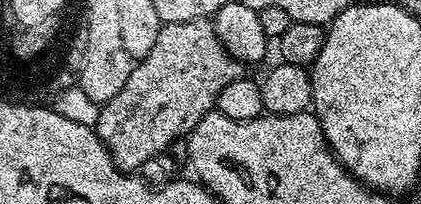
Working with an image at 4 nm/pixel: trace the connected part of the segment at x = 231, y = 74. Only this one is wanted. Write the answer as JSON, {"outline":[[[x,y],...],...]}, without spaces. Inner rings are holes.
{"outline":[[[206,19],[177,22],[176,24],[163,24],[157,34],[157,42],[153,46],[153,50],[149,50],[147,57],[145,57],[144,60],[138,61],[138,63],[132,67],[125,86],[121,86],[121,94],[117,94],[117,98],[113,98],[107,104],[100,107],[99,117],[93,126],[93,131],[95,135],[98,136],[99,141],[107,147],[107,153],[111,156],[111,161],[119,168],[119,171],[128,174],[134,173],[145,162],[149,162],[149,158],[164,155],[173,141],[190,136],[191,131],[197,126],[197,122],[201,122],[201,118],[205,118],[205,114],[214,109],[221,90],[225,90],[225,86],[229,86],[229,82],[240,79],[240,77],[244,75],[244,72],[245,65],[239,60],[232,58],[225,50],[225,46],[221,46],[221,42],[215,33],[214,25],[209,23]]]}

